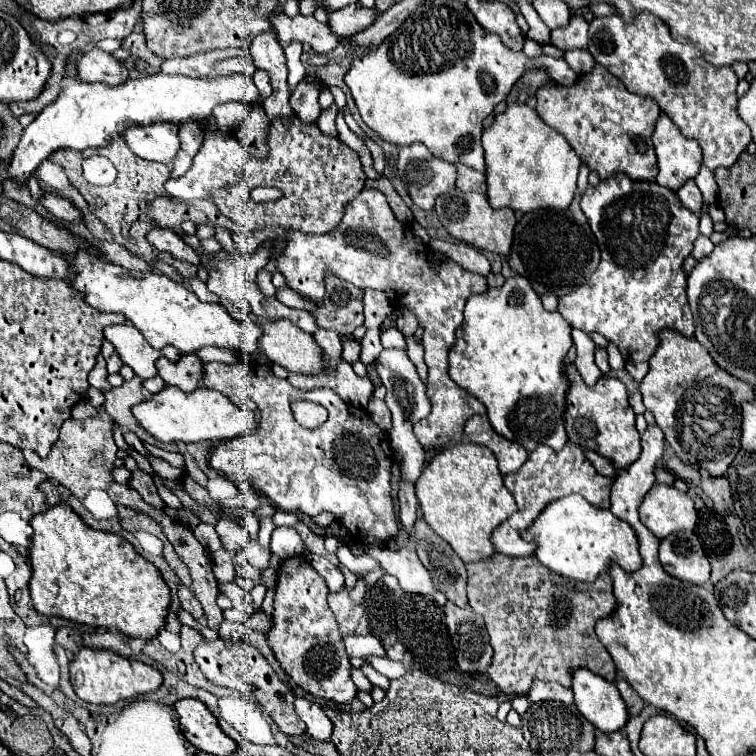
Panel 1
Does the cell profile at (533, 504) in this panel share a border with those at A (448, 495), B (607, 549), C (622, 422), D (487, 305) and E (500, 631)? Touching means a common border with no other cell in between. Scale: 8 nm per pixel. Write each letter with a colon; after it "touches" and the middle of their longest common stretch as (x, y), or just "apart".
A: touches (508, 517)
B: touches (544, 509)
C: touches (576, 444)
D: touches (549, 447)
E: touches (511, 556)

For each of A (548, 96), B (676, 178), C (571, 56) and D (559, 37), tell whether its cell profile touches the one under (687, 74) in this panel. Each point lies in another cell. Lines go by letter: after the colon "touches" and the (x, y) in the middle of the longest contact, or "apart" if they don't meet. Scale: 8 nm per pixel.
A: touches (626, 87)
B: touches (684, 135)
C: touches (591, 55)
D: touches (587, 36)

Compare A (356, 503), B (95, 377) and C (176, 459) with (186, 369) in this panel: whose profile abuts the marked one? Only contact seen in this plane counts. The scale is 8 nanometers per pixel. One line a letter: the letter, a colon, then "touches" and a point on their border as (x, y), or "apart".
A: touches (202, 374)
B: apart
C: apart

